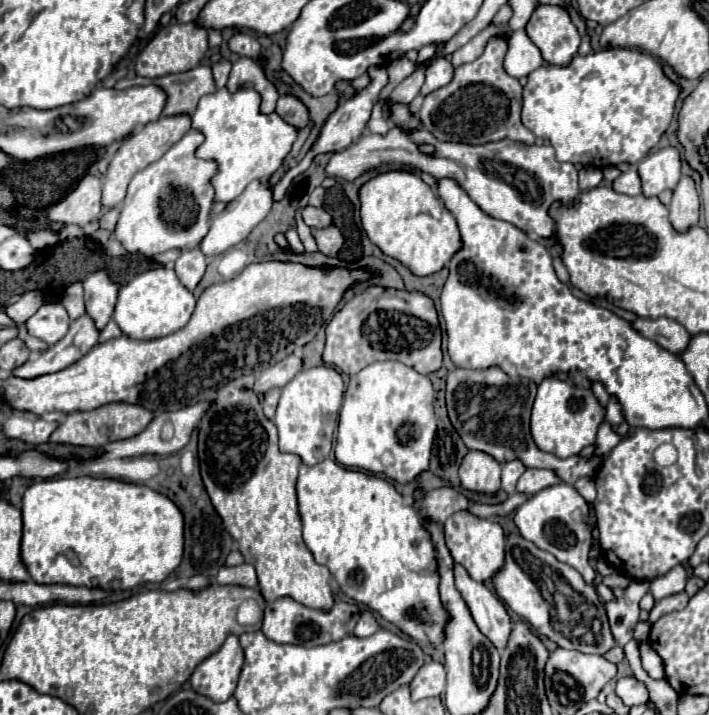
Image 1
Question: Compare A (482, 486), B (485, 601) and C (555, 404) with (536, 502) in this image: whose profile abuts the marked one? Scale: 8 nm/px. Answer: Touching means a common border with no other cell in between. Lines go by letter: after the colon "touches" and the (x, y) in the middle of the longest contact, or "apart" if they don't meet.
A: apart
B: apart
C: apart

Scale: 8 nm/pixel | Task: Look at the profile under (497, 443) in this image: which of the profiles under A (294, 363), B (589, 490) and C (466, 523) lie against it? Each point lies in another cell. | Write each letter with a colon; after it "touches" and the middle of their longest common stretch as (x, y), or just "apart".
A: apart
B: touches (582, 477)
C: apart

